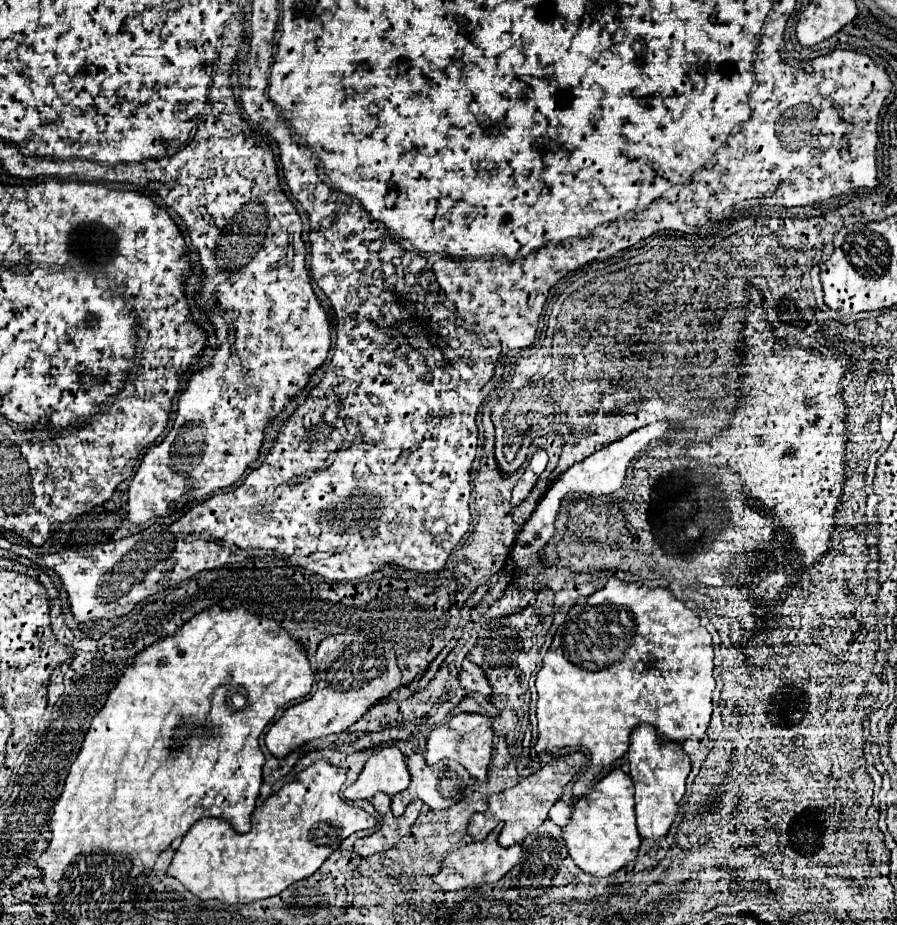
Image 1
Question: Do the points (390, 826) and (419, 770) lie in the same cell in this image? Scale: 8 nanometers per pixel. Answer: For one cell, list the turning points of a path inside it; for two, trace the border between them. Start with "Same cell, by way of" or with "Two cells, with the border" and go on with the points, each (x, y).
Two cells, with the border (391, 797), (391, 809), (394, 816), (400, 817), (406, 811), (410, 802), (414, 800), (421, 800), (424, 808)

